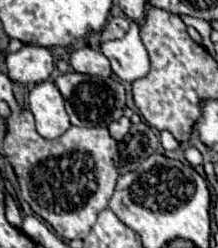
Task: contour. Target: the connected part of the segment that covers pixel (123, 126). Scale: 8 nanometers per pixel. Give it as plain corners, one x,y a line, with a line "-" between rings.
122,117
120,121
110,123
110,125
108,125
108,131
110,131
110,135
112,135
116,141
122,141
122,137
128,133
130,125
132,125
130,119
128,119
128,117

